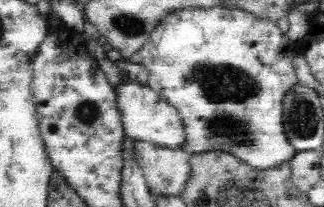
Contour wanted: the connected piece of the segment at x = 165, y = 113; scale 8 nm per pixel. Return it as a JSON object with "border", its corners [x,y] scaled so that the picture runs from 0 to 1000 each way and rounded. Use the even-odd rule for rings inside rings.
{"border":[[[398,377],[386,396],[367,391],[352,430],[358,507],[373,546],[377,604],[395,676],[472,686],[531,725],[559,715],[571,667],[559,565],[519,493],[494,478],[463,415]]]}

